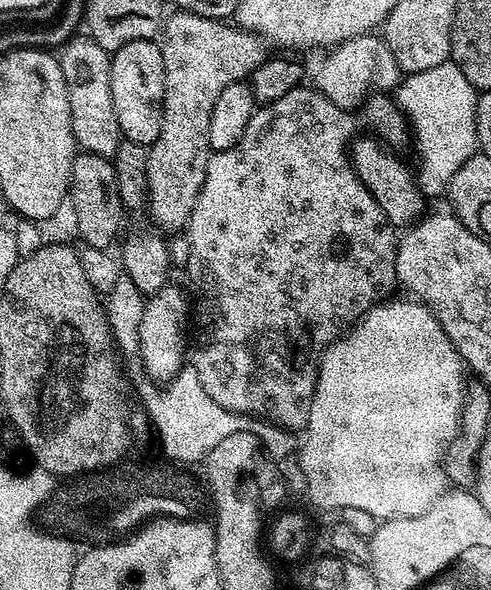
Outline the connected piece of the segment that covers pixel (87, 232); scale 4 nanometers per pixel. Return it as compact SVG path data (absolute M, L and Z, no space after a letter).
M79 151L74 157L68 197L75 204L78 236L88 247L109 249L122 228L124 205L118 193L114 161L109 156Z

